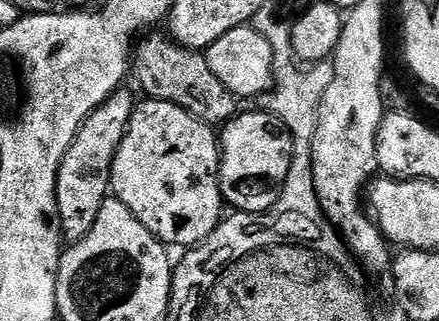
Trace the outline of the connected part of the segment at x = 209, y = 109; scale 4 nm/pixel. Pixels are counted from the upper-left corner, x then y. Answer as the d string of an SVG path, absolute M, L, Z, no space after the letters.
M161 32L142 37L136 43L131 59L131 74L134 79L137 77L145 93L142 95L146 99L158 98L161 102L175 104L201 122L224 124L234 117L239 110L239 99L225 87L219 76L215 76L215 72L211 72L211 64L207 64L204 53L188 50L172 37L157 33Z

